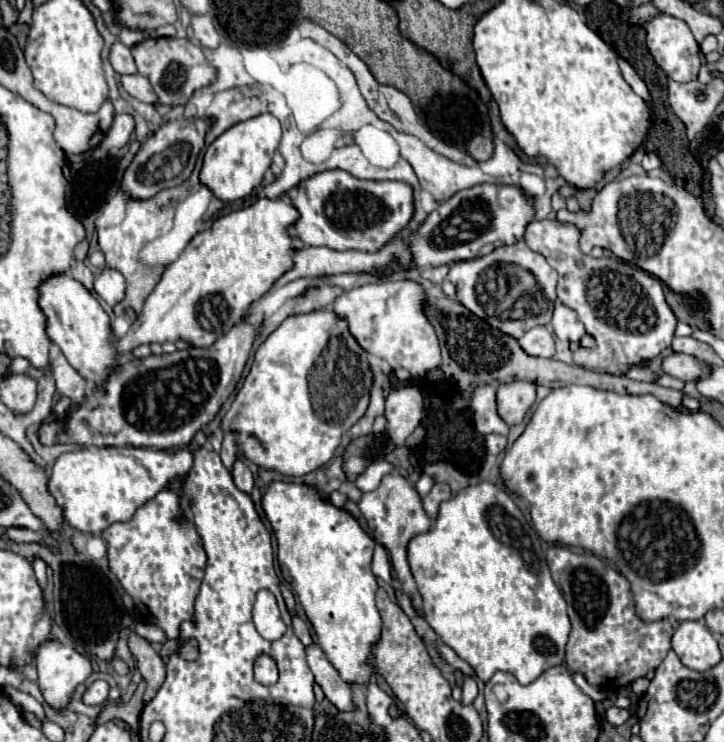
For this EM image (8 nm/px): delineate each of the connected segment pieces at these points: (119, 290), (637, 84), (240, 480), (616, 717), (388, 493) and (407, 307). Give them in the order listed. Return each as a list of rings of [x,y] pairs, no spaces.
[[[102,270],[94,280],[96,294],[106,300],[110,306],[118,304],[124,298],[124,276],[118,270]]]
[[[618,58],[618,62],[620,62],[620,68],[622,68],[622,76],[624,76],[624,80],[632,86],[632,90],[634,90],[638,96],[642,96],[646,102],[650,102],[650,92],[648,92],[644,80],[636,74],[636,70],[634,70],[626,60]]]
[[[238,458],[238,460],[234,462],[234,466],[232,466],[232,478],[234,478],[234,484],[236,484],[242,492],[248,492],[248,494],[250,494],[250,490],[252,490],[252,486],[254,486],[254,476],[252,476],[250,468],[246,466],[246,462],[244,462],[242,458]]]
[[[610,706],[610,708],[606,710],[606,718],[608,718],[608,722],[614,724],[614,726],[624,724],[630,716],[632,716],[630,710],[624,710],[624,708],[618,708],[618,706]]]
[[[386,474],[376,490],[366,492],[362,496],[358,508],[360,508],[362,516],[366,518],[368,528],[372,532],[374,540],[380,542],[388,550],[390,560],[392,560],[392,568],[396,572],[396,578],[402,584],[402,590],[406,594],[410,594],[414,606],[422,614],[422,598],[416,592],[416,584],[414,584],[414,578],[412,578],[412,572],[410,572],[410,566],[408,566],[408,560],[406,560],[406,544],[408,544],[408,540],[412,536],[416,536],[416,534],[422,534],[422,532],[430,530],[430,524],[432,524],[432,520],[426,516],[426,512],[422,508],[420,494],[416,492],[414,486],[410,486],[410,482],[404,476],[400,476],[400,474]]]
[[[382,280],[344,292],[334,300],[334,312],[348,320],[352,336],[366,352],[386,360],[392,370],[406,368],[412,378],[422,378],[442,362],[436,330],[424,314],[424,298],[426,290],[420,282]]]

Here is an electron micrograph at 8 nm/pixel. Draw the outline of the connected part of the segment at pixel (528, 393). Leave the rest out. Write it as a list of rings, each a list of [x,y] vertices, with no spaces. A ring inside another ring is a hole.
[[[508,382],[498,388],[498,414],[508,426],[520,424],[536,400],[532,382]]]

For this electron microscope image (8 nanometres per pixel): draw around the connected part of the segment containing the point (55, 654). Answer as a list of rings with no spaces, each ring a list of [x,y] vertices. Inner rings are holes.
[[[58,638],[40,644],[36,662],[40,690],[52,708],[64,708],[74,688],[92,674],[90,660]]]

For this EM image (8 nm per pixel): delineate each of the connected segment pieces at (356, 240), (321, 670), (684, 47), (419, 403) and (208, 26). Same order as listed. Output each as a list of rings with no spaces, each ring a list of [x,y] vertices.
[[[326,170],[318,172],[298,186],[298,194],[292,204],[300,212],[300,220],[290,228],[294,238],[300,238],[308,246],[328,246],[332,250],[362,250],[378,252],[384,248],[414,216],[414,194],[412,186],[406,182],[378,182],[378,180],[360,180],[344,170]]]
[[[312,644],[310,648],[306,648],[306,660],[308,666],[312,670],[312,674],[316,676],[316,684],[324,690],[326,698],[340,710],[340,712],[356,712],[356,704],[354,704],[354,696],[352,696],[352,688],[348,682],[344,682],[340,678],[340,674],[336,674],[336,668],[328,662],[328,658],[324,656],[324,652],[320,650],[320,646]]]
[[[660,14],[656,16],[652,22],[645,22],[643,24],[646,30],[646,44],[648,50],[654,58],[654,62],[676,82],[690,82],[698,76],[700,70],[700,60],[698,60],[698,44],[690,32],[690,28],[678,20],[672,18],[668,14]]]
[[[416,386],[396,388],[386,398],[388,436],[396,446],[404,446],[406,438],[414,432],[424,416],[424,396]]]
[[[194,14],[192,16],[192,30],[194,30],[194,38],[206,46],[206,48],[216,48],[220,42],[220,36],[210,20],[208,14]]]

